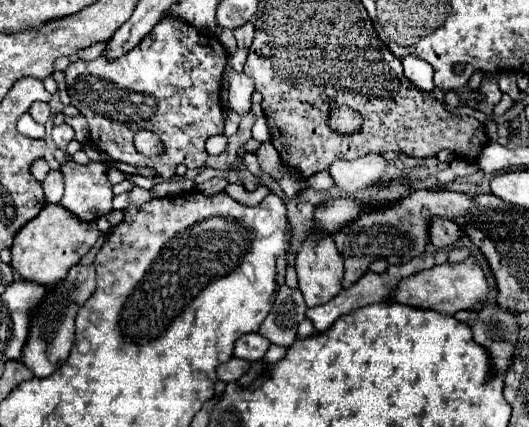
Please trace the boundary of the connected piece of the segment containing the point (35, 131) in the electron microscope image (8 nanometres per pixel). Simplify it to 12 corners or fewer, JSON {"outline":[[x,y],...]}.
{"outline":[[27,112],[19,118],[17,130],[23,136],[43,138],[45,126]]}

